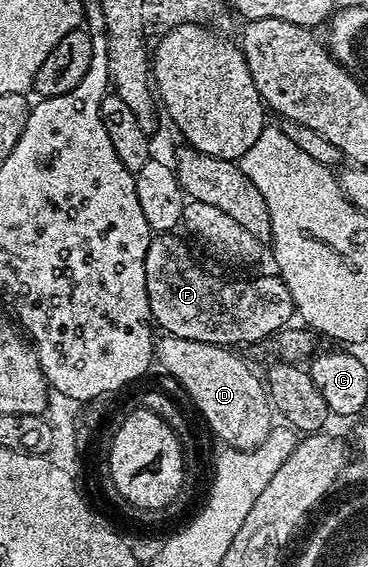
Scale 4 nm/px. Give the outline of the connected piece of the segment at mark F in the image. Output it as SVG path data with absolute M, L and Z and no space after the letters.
M176 233L157 234L146 255L146 293L153 320L161 332L203 343L220 337L216 335L271 337L291 320L288 318L293 318L290 289L279 274L224 280L199 267L178 236Z

